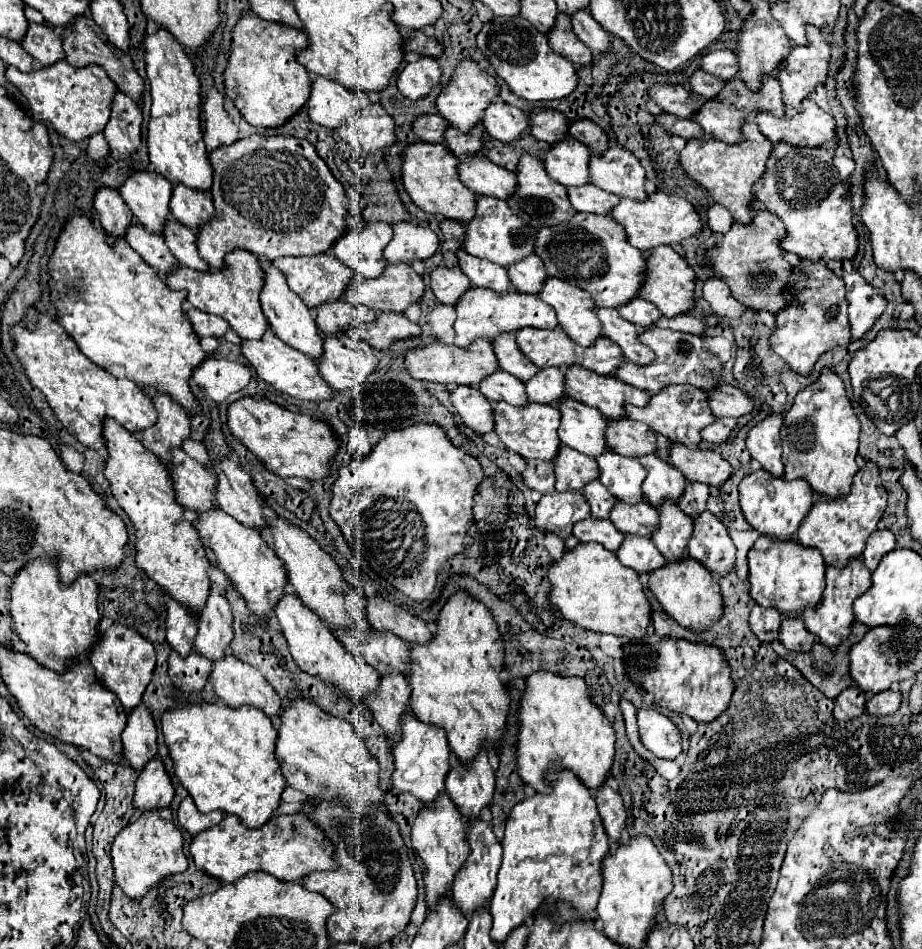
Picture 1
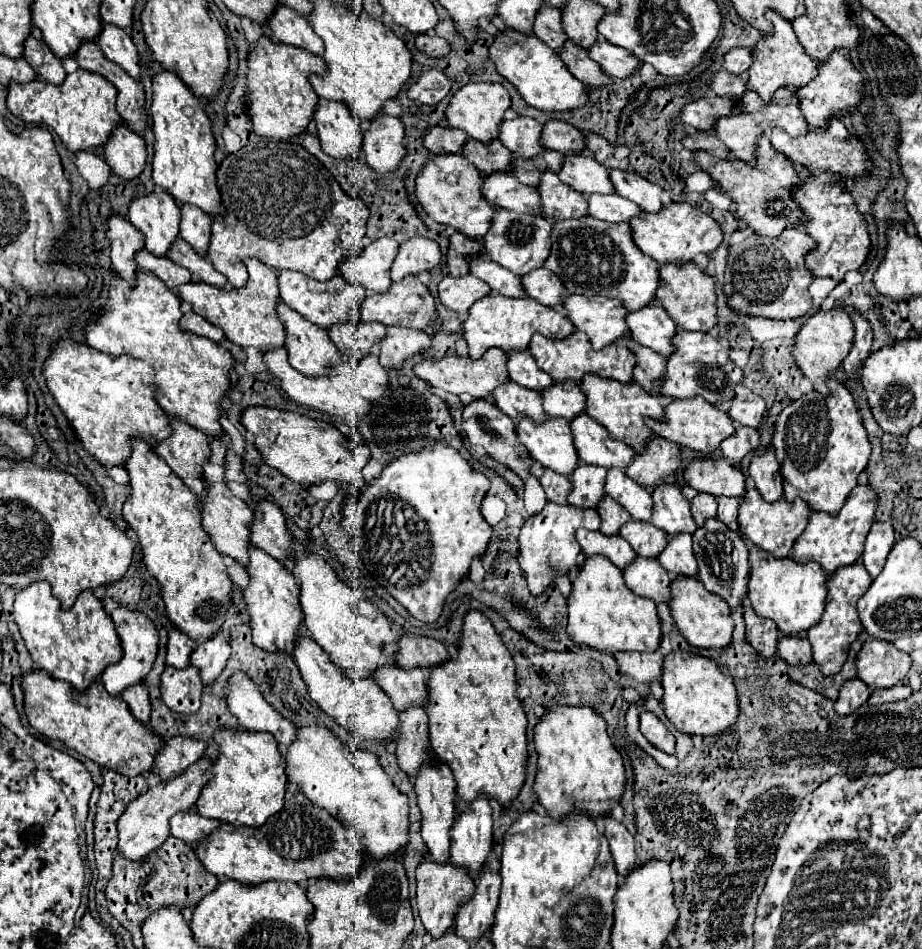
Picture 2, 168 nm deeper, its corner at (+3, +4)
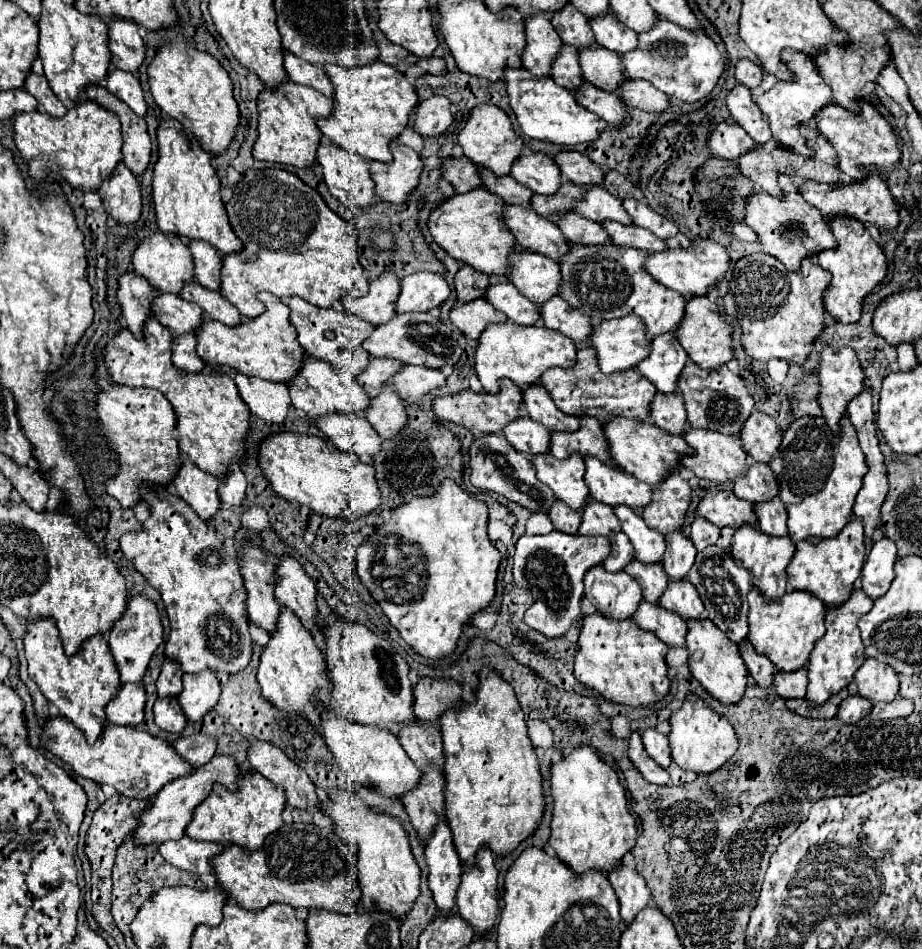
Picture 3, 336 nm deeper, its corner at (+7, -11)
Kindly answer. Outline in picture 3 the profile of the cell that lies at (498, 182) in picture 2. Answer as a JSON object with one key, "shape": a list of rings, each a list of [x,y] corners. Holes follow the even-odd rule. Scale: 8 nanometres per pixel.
{"shape":[[[505,206],[505,224],[515,234],[517,244],[525,250],[543,254],[555,262],[569,252],[569,242],[561,234],[559,226],[545,220],[533,208]]]}

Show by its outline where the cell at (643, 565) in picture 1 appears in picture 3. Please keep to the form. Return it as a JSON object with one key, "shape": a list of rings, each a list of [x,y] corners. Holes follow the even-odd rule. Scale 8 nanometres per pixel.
{"shape":[[[641,602],[635,612],[635,622],[639,628],[653,632],[661,642],[665,642],[671,648],[687,648],[685,636],[687,636],[687,624],[677,614],[649,602]]]}

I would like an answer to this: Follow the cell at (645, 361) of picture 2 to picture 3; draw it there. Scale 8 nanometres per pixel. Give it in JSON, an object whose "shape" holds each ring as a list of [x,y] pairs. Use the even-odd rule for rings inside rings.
{"shape":[[[657,392],[651,404],[651,422],[669,434],[681,436],[689,426],[681,394],[669,396],[669,394]]]}

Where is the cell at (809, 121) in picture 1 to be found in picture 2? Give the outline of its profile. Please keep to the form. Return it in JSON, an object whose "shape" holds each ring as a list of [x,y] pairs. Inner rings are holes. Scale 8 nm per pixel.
{"shape":[[[831,117],[827,121],[827,127],[823,127],[823,129],[809,129],[801,137],[789,137],[783,129],[771,129],[769,137],[771,137],[771,145],[779,153],[783,153],[795,165],[805,165],[811,173],[821,173],[821,171],[829,169],[831,173],[837,173],[843,179],[847,179],[847,177],[853,179],[855,175],[863,175],[863,173],[871,171],[871,163],[869,163],[869,157],[865,153],[863,143],[857,137],[853,137],[847,131],[847,127],[839,119],[835,119],[835,117]]]}

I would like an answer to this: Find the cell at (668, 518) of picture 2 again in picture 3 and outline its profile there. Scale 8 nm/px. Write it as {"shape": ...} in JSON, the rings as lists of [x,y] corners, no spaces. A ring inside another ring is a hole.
{"shape":[[[681,532],[667,534],[665,542],[667,542],[667,550],[663,556],[663,568],[669,580],[681,580],[687,576],[689,568],[693,566],[697,550],[691,544],[691,540]]]}

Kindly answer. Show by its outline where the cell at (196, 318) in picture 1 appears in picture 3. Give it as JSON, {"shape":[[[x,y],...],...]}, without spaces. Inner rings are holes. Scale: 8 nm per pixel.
{"shape":[[[185,334],[185,336],[175,336],[173,338],[173,366],[177,366],[177,370],[181,368],[181,372],[187,374],[197,374],[203,372],[205,362],[197,356],[197,338],[193,334]]]}

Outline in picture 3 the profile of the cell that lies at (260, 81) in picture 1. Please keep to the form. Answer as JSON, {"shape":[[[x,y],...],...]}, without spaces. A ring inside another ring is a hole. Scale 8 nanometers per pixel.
{"shape":[[[285,80],[285,86],[279,86],[275,90],[263,88],[257,100],[257,110],[259,110],[259,136],[253,146],[255,160],[295,168],[311,168],[317,162],[321,132],[315,124],[315,118],[329,118],[333,114],[333,100],[325,98],[323,94],[309,86]]]}

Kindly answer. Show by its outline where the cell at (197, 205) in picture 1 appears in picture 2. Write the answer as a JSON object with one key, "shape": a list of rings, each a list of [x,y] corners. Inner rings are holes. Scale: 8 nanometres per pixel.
{"shape":[[[181,205],[181,237],[193,245],[193,249],[205,255],[211,237],[213,217],[193,205]]]}

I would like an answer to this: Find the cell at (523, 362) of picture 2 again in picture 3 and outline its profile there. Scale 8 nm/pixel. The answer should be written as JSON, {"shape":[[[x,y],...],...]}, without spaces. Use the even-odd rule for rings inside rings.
{"shape":[[[533,384],[523,390],[523,406],[531,420],[545,424],[545,428],[549,428],[551,432],[577,432],[577,428],[581,426],[577,418],[565,416],[557,410],[551,396],[541,384]]]}

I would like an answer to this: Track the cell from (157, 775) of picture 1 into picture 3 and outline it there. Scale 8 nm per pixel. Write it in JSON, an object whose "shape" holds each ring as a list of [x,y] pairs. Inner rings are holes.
{"shape":[[[191,734],[191,736],[179,736],[173,742],[173,748],[181,758],[185,758],[193,768],[199,768],[207,764],[217,750],[215,736],[209,734]]]}

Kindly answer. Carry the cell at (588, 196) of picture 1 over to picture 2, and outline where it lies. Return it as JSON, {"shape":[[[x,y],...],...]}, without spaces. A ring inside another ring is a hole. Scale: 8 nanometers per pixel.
{"shape":[[[593,193],[587,195],[587,205],[589,205],[589,215],[595,219],[603,219],[609,223],[621,223],[621,221],[629,221],[631,217],[635,217],[641,207],[635,205],[629,199],[619,197],[617,193],[611,195],[601,195],[601,193]]]}

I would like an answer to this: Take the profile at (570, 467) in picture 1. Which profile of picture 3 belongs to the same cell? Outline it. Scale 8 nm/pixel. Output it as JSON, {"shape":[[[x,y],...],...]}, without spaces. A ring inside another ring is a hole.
{"shape":[[[589,500],[583,508],[583,522],[579,526],[579,534],[583,536],[613,536],[619,532],[621,524],[611,506]]]}

